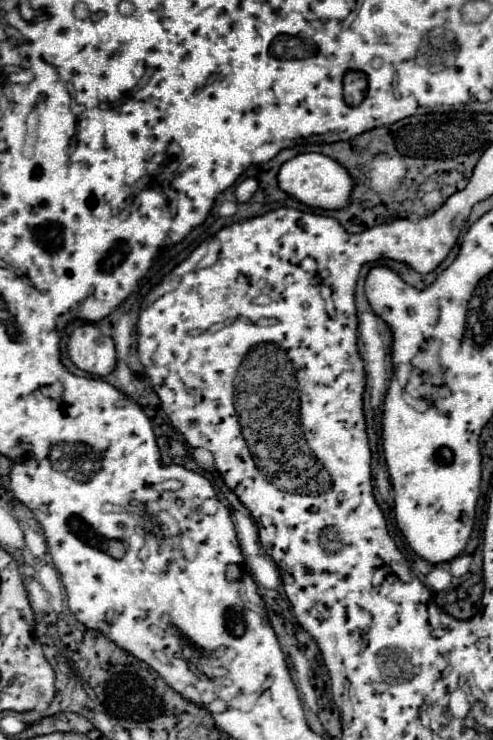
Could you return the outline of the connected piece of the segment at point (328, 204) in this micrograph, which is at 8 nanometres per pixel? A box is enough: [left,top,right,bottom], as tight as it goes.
[279,152,353,211]

